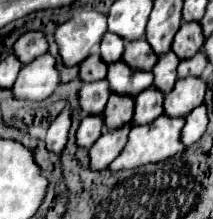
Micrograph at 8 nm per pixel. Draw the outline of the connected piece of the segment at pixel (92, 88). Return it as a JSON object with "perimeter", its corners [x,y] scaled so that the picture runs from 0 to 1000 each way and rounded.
{"perimeter":[[[507,365],[394,384],[366,438],[376,438],[376,493],[404,521],[479,521],[488,511],[488,484],[507,466],[507,438],[516,438]]]}

